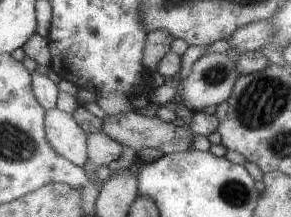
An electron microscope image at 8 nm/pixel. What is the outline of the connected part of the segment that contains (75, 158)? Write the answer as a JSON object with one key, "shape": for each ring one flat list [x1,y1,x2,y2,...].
{"shape":[[53,108,45,111,44,131,51,148,65,160,82,167,86,160,86,132,83,132,72,116]]}

